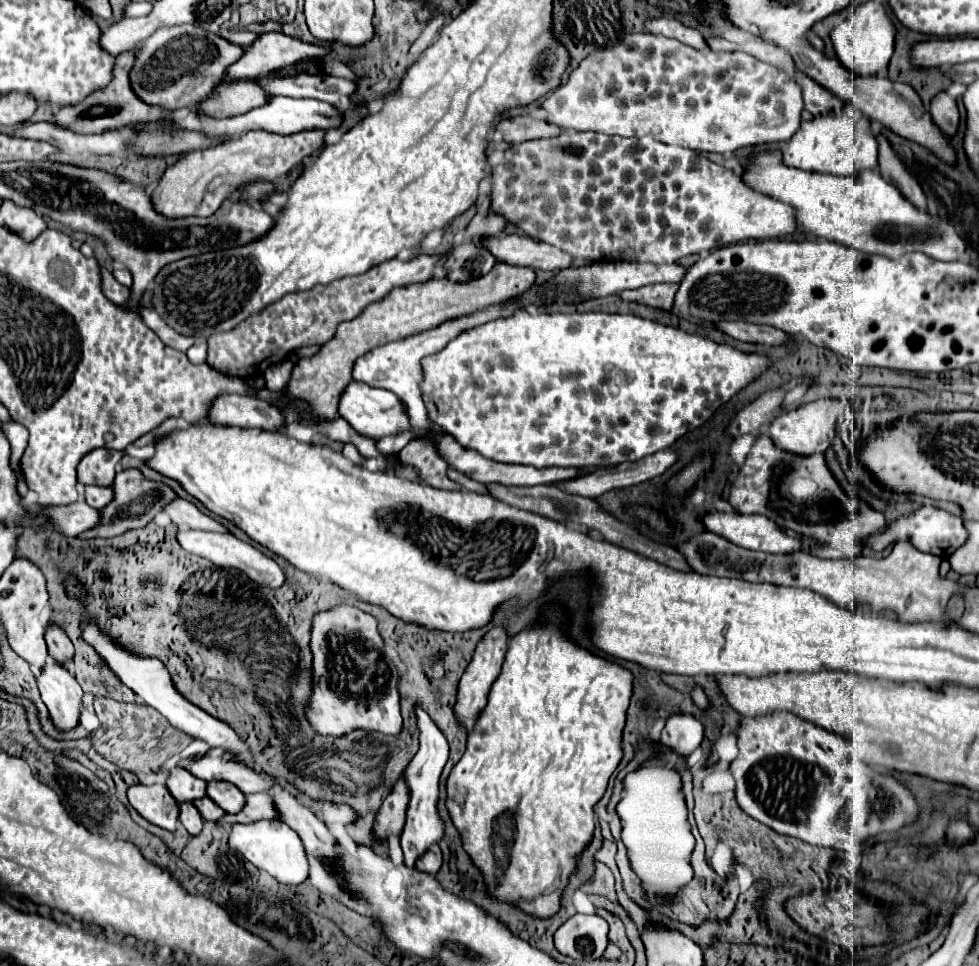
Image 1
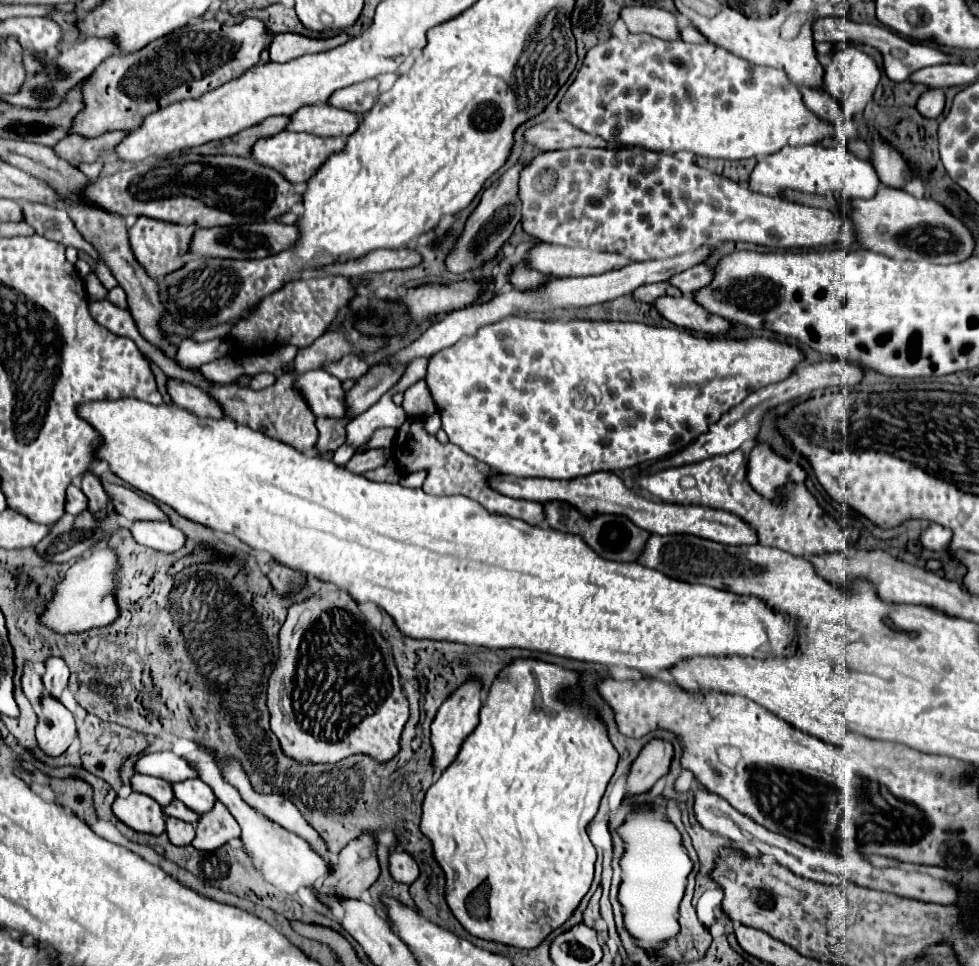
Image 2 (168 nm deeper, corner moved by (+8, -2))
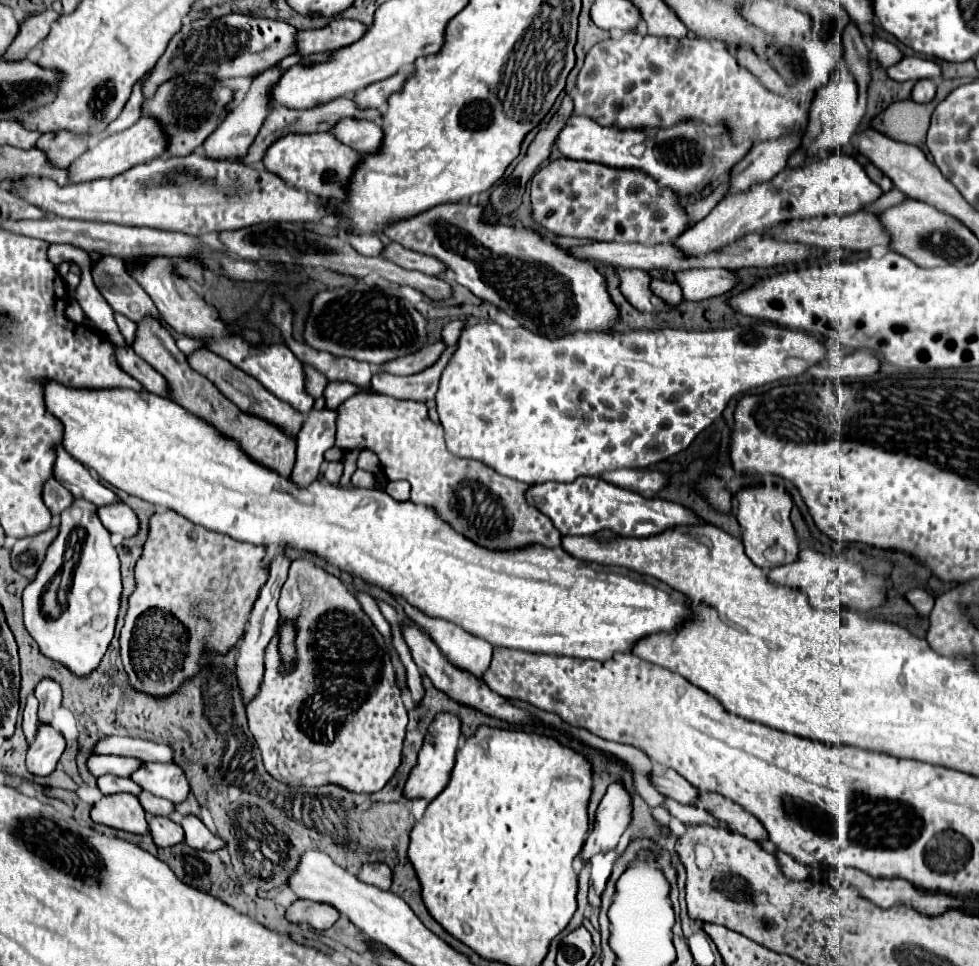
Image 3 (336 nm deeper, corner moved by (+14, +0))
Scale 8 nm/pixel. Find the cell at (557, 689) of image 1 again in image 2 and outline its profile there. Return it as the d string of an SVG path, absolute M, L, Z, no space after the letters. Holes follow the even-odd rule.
M516 658L504 666L488 690L486 704L480 710L480 724L464 740L456 760L442 772L442 776L428 788L422 804L422 822L420 830L432 840L434 858L440 862L446 874L446 900L452 908L458 922L474 936L510 944L516 948L534 948L538 946L552 930L560 928L576 910L584 894L588 892L594 876L596 848L586 834L588 822L594 818L600 798L606 790L608 780L612 778L618 762L618 752L608 738L606 722L598 716L592 706L580 704L578 700L566 700L566 694L580 684L580 672L568 670L556 664L548 664L536 658Z

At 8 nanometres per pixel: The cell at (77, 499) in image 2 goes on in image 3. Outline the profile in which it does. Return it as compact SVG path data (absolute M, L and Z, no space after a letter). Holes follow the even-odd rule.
M50 478L46 480L46 486L42 486L42 500L46 502L52 516L58 518L58 514L72 504L72 494L66 492L64 486L58 484L54 478Z

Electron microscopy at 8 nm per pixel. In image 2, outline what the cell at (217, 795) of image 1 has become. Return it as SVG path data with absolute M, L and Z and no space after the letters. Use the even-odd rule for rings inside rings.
M184 780L178 784L172 784L172 788L174 788L174 796L180 802L184 802L188 808L196 810L198 814L210 812L212 804L216 804L214 790L202 780Z

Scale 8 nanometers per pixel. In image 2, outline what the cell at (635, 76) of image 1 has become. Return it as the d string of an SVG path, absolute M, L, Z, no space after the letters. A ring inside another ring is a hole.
M628 34L626 38L616 38L612 36L608 42L598 44L594 48L588 50L586 60L582 64L582 68L578 70L574 82L570 84L570 88L566 90L566 94L562 96L558 110L566 114L566 120L588 132L594 136L600 136L604 140L608 140L608 144L612 146L642 146L648 150L656 150L656 152L692 152L696 156L708 156L708 158L724 158L724 160L742 160L742 158L762 158L768 154L778 152L784 146L804 146L804 144L816 144L818 140L826 138L826 136L834 136L834 126L820 120L814 112L810 112L804 102L802 102L802 94L800 90L788 80L788 76L776 68L764 68L764 66L756 66L748 60L738 58L736 54L728 52L726 48L720 48L716 44L686 44L682 40L674 40L674 42L666 42L660 40L656 36L650 34Z

